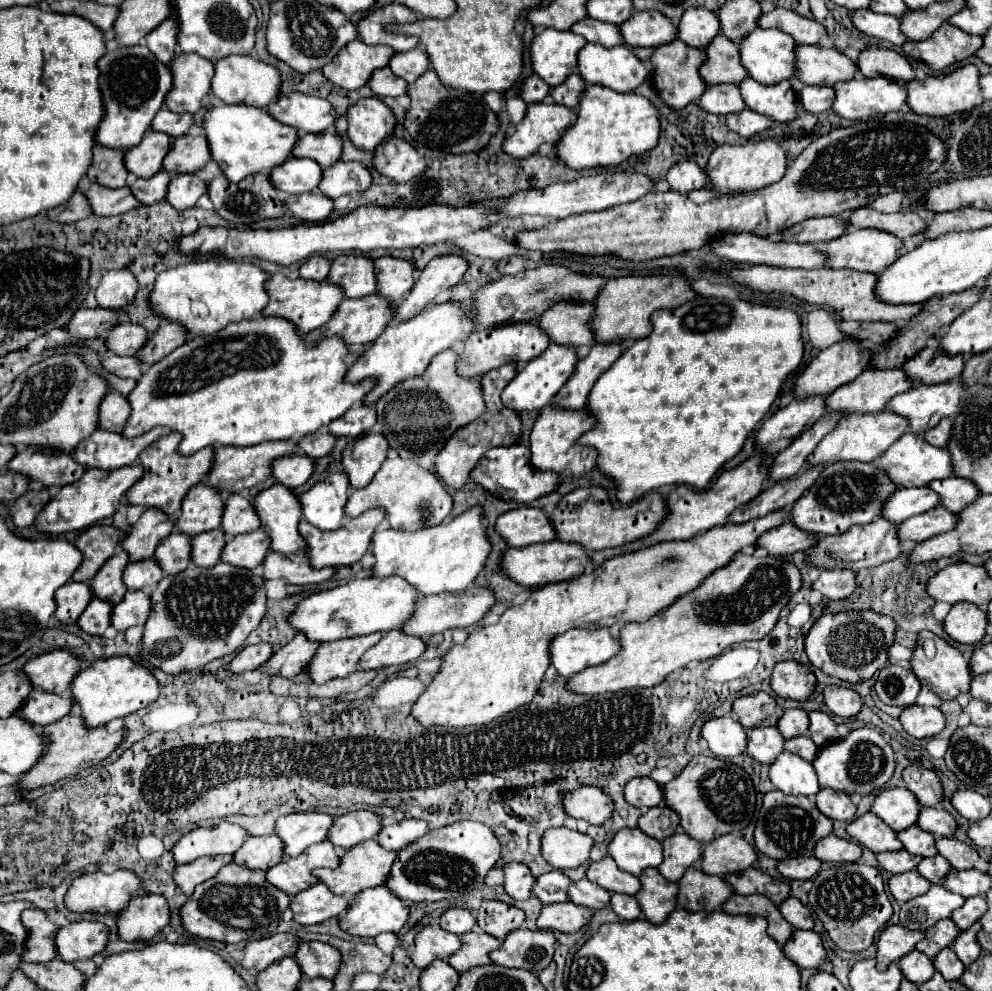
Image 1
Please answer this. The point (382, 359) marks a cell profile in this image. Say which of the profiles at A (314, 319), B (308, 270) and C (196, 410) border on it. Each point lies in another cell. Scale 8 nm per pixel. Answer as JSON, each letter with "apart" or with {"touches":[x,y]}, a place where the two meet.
{"A":"apart","B":"apart","C":{"touches":[358,382]}}

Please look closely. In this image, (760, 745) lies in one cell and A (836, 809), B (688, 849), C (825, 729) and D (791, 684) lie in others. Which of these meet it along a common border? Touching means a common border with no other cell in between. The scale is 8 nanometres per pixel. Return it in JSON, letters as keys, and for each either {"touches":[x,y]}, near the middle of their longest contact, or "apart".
{"A":"apart","B":"apart","C":"apart","D":"apart"}

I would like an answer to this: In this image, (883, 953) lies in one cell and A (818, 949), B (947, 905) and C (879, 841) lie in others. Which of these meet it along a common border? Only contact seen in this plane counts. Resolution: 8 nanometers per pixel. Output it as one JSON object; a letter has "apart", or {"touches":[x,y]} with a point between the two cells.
{"A":"apart","B":{"touches":[910,929]},"C":"apart"}

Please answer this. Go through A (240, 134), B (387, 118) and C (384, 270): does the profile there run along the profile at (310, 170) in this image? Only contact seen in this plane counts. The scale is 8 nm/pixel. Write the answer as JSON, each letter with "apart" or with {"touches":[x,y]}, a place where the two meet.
{"A":{"touches":[282,164]},"B":"apart","C":"apart"}

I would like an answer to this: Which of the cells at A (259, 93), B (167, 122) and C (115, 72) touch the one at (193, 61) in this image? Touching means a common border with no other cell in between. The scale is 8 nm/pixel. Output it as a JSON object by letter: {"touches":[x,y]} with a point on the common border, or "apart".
{"A":{"touches":[212,76]},"B":{"touches":[177,112]},"C":{"touches":[171,89]}}

